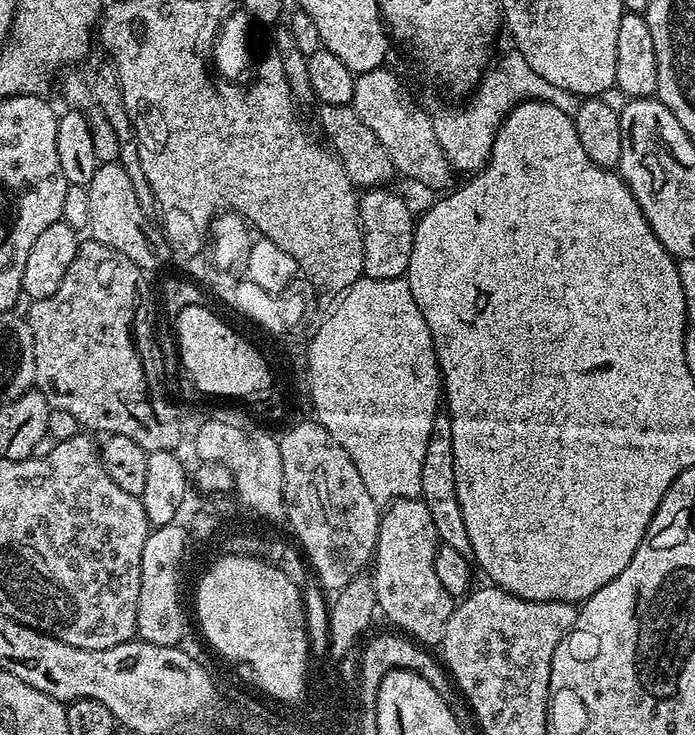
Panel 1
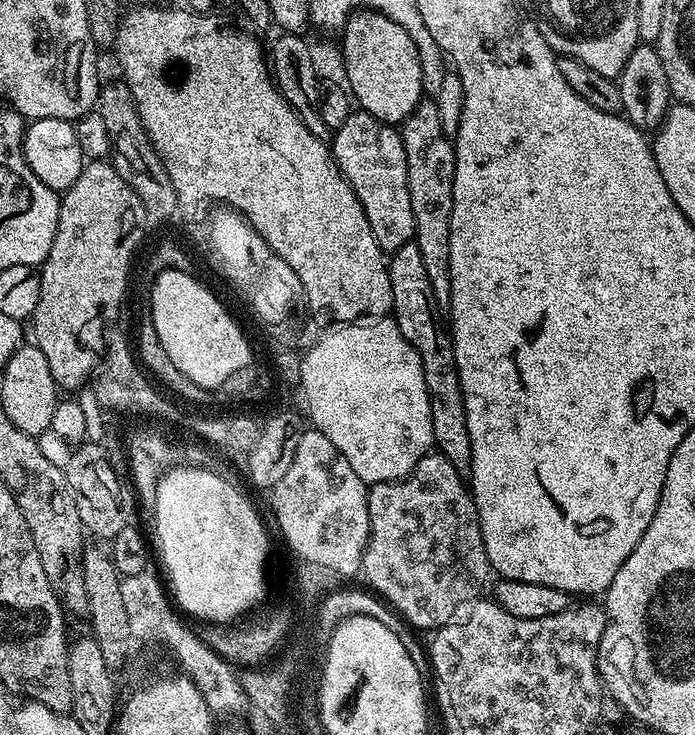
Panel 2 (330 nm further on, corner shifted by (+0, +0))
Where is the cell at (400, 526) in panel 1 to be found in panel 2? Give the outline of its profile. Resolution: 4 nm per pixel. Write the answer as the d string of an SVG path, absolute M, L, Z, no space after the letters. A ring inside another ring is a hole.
M433 450L424 456L418 462L418 466L414 466L414 470L409 476L402 480L394 480L391 484L373 484L368 490L368 513L370 514L370 534L368 535L368 545L364 551L364 563L362 565L362 576L368 579L367 587L371 589L376 596L383 598L413 629L429 628L435 630L444 624L451 624L456 619L458 613L465 606L472 603L481 595L480 592L489 583L490 565L488 563L488 555L486 554L486 546L482 542L482 526L478 518L478 510L476 503L472 497L469 485L466 483L465 477L458 470L454 470L454 462L450 462L450 458L443 456L438 450Z

